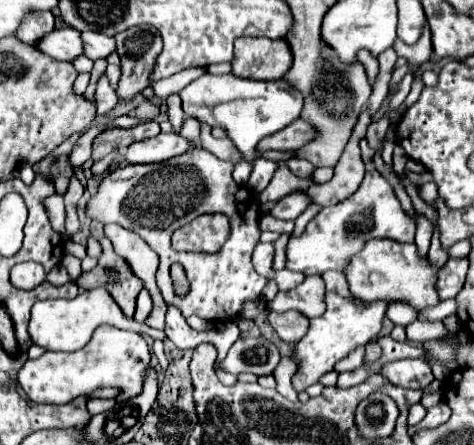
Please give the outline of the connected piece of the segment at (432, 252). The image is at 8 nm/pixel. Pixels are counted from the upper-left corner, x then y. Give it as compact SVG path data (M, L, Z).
M437 226L432 234L431 243L428 251L428 258L431 264L437 268L441 268L448 260L448 254L442 250L439 241L439 227Z

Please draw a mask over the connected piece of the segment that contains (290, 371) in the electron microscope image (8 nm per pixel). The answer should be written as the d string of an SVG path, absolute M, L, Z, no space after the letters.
M281 357L279 365L273 371L273 377L277 381L277 391L289 401L297 401L297 393L291 385L291 377L295 375L295 371L297 371L297 365L291 361L291 357Z

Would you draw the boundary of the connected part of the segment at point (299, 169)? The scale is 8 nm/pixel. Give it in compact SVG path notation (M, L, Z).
M291 157L287 159L287 167L297 175L297 177L309 177L313 173L313 165L305 159L299 159L299 157Z

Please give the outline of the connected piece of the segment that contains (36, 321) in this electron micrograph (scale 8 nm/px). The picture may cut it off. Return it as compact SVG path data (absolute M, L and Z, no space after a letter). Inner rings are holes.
M99 287L99 289L91 289L91 291L83 291L79 293L75 299L51 299L51 301L37 301L31 309L31 323L29 323L29 335L33 339L35 345L45 347L47 351L79 351L83 349L93 331L99 325L113 325L119 329L127 329L141 335L148 335L154 339L163 341L166 334L162 330L149 327L145 323L139 323L125 317L123 311L119 309L119 305L113 301L113 297L107 293L107 289Z

